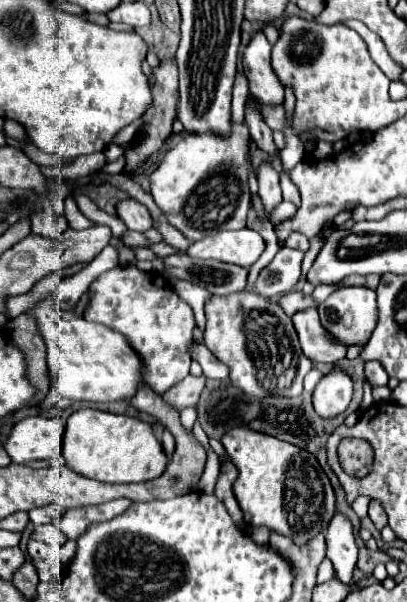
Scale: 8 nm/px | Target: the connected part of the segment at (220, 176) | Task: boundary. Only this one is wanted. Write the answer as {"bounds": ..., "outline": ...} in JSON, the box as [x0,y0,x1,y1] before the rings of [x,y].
{"bounds":[151,122,251,242],"outline":[[[231,122],[229,134],[185,132],[185,136],[163,156],[151,174],[153,200],[189,242],[201,240],[203,232],[245,228],[251,202],[249,148],[251,134],[245,122]]]}

